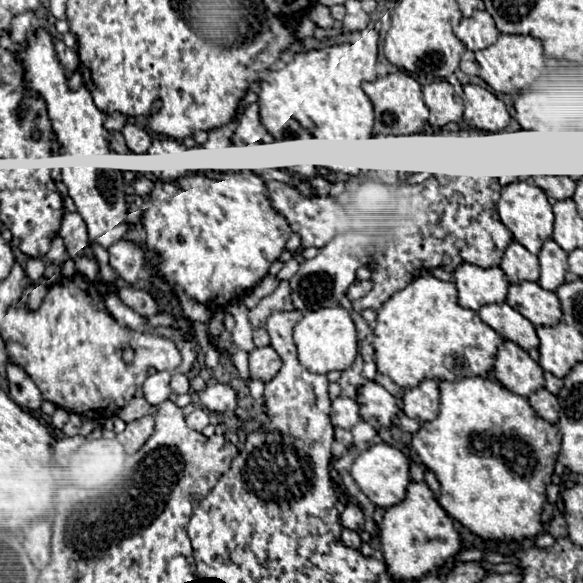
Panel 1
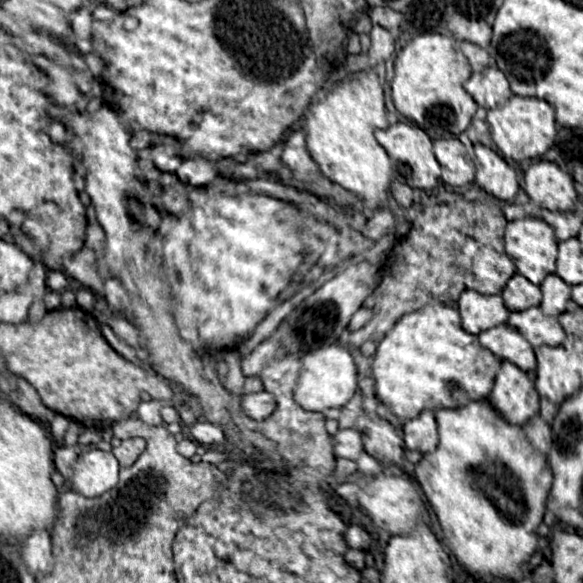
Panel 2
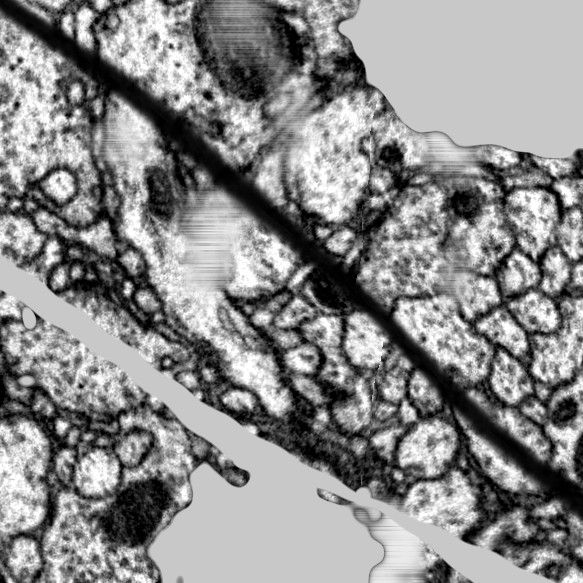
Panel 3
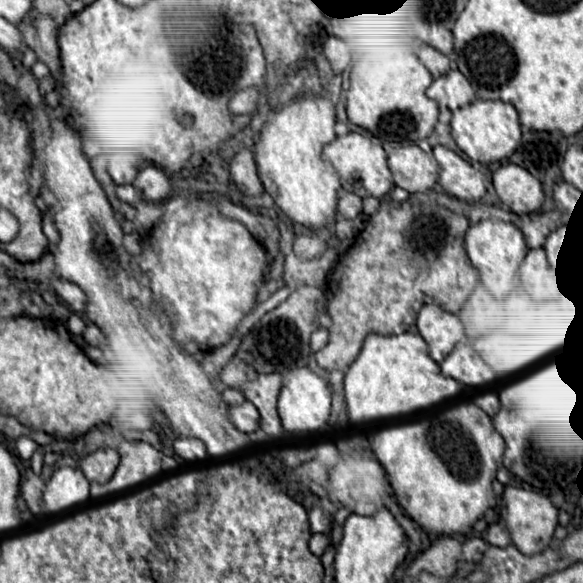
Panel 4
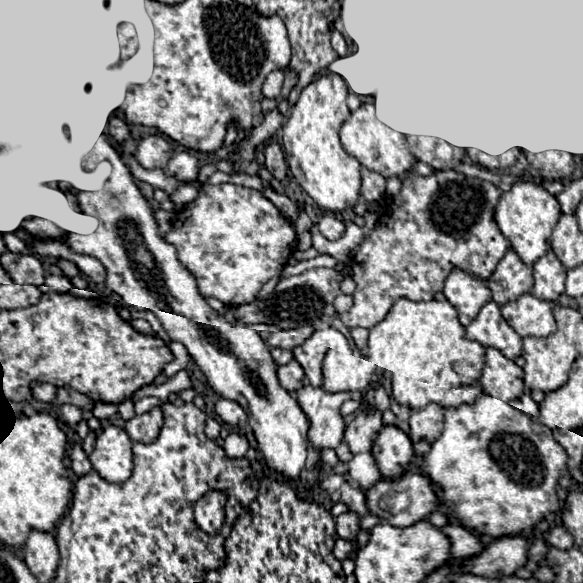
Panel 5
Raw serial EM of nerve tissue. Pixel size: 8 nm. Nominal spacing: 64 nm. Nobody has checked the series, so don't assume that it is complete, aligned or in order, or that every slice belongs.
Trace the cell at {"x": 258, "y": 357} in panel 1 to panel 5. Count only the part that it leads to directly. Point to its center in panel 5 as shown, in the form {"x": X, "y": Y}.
{"x": 291, "y": 375}

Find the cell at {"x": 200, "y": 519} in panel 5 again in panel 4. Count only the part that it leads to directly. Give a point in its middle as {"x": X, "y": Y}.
{"x": 156, "y": 508}

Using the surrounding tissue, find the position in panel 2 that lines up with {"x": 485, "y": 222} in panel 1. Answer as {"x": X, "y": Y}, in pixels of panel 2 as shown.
{"x": 490, "y": 255}

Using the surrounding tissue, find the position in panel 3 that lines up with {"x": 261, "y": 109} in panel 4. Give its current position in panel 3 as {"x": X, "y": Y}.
{"x": 303, "y": 108}

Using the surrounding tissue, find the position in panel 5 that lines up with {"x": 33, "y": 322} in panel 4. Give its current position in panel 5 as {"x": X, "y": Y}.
{"x": 80, "y": 300}

